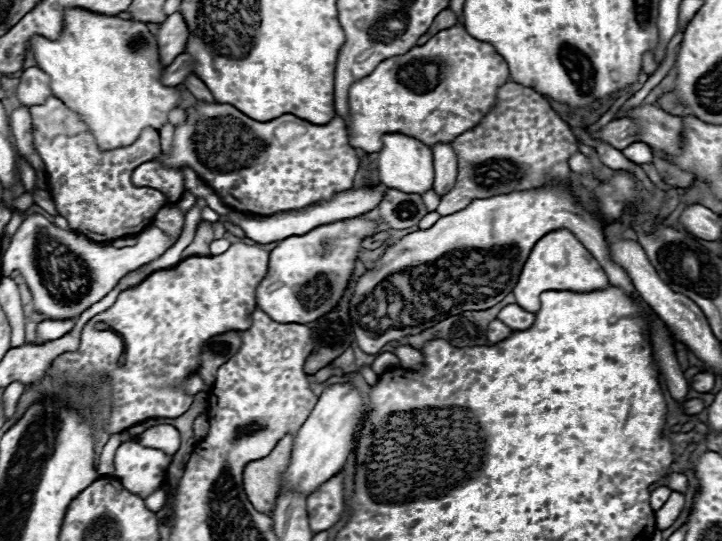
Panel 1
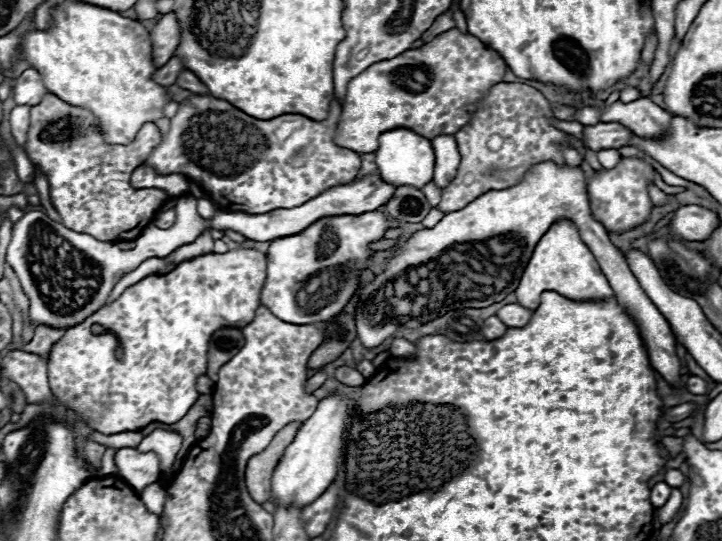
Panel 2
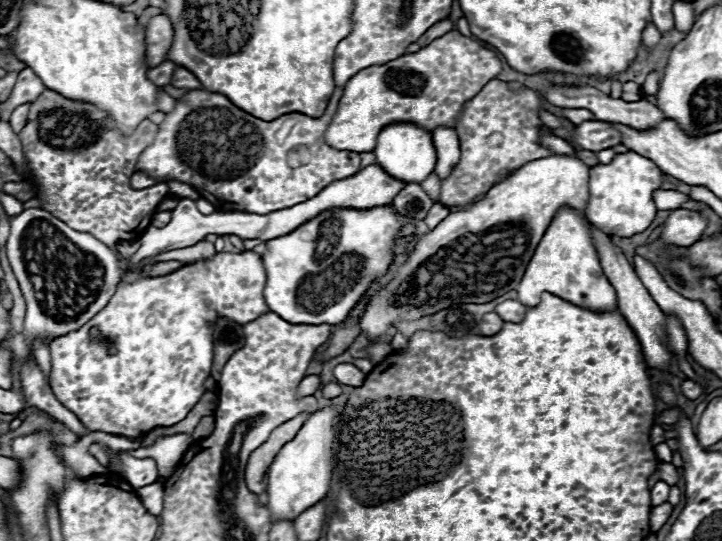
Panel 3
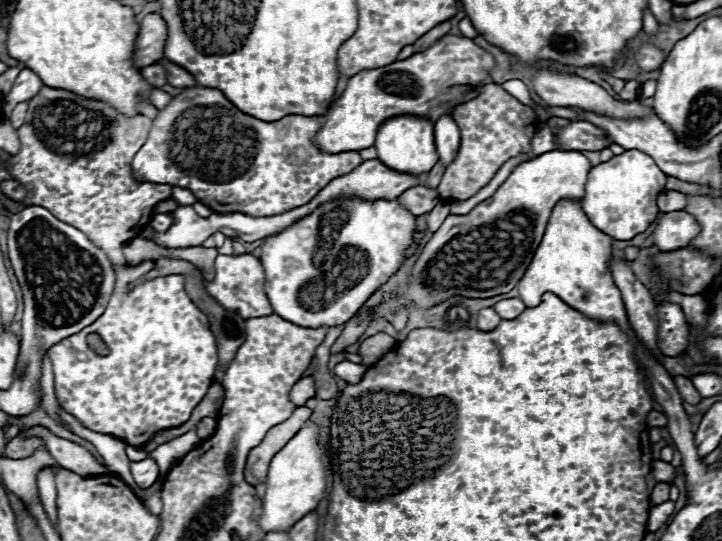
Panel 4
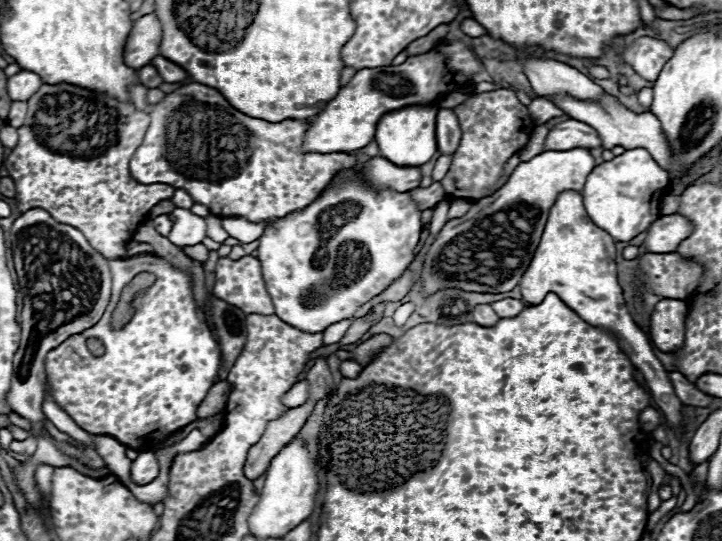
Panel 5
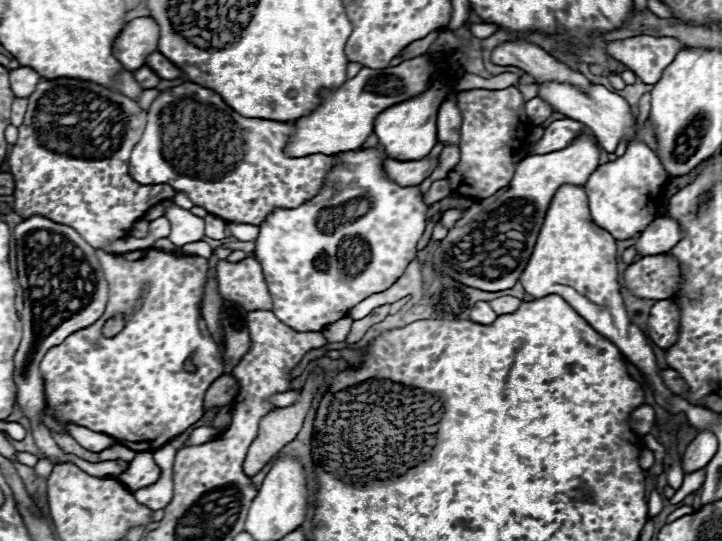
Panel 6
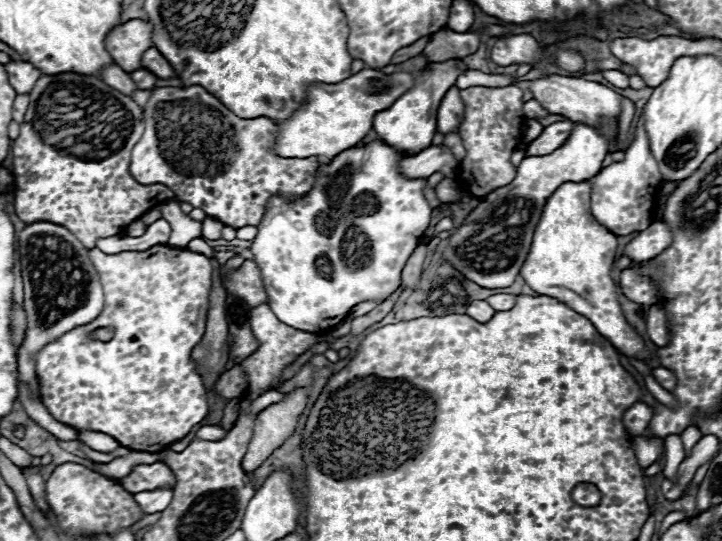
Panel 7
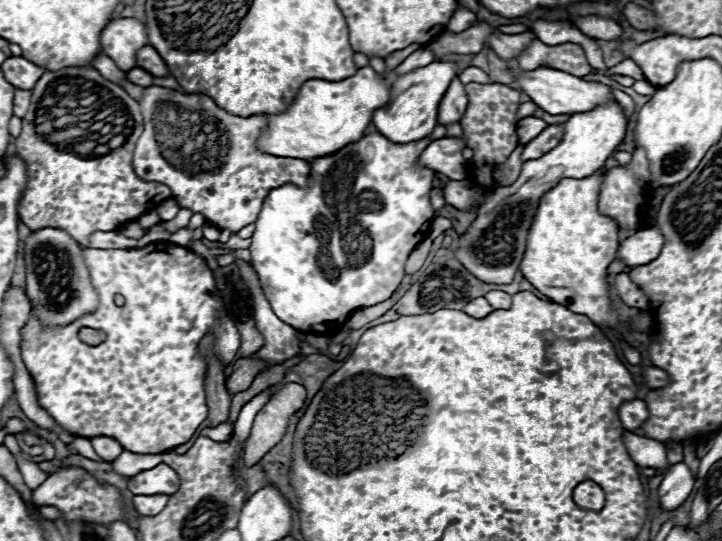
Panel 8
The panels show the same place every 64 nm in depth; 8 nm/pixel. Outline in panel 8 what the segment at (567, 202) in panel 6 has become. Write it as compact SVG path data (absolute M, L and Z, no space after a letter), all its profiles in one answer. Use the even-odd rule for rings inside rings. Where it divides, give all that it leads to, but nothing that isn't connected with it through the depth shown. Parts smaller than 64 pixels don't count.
M602 172L580 180L564 178L540 198L520 272L550 300L568 306L576 314L588 316L596 326L610 330L624 340L626 330L620 330L620 320L612 306L610 284L606 282L606 270L618 250L618 228L616 222L598 212L600 184Z

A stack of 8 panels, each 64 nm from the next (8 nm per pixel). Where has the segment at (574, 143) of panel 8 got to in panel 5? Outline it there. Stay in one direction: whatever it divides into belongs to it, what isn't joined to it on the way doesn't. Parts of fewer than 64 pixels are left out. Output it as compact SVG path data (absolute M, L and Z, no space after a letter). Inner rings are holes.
M586 148L542 152L532 160L518 164L500 190L478 200L468 214L444 224L424 256L424 264L418 274L420 294L428 298L430 294L446 288L478 294L510 292L520 282L538 248L548 212L558 194L566 190L580 192L594 166L594 158Z

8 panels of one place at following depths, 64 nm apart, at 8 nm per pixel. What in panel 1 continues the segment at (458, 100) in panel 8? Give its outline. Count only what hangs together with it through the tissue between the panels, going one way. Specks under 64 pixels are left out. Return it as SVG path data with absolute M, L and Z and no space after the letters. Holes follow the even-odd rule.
M436 144L432 152L434 152L434 172L436 172L432 190L442 198L454 188L456 182L456 154L450 144Z

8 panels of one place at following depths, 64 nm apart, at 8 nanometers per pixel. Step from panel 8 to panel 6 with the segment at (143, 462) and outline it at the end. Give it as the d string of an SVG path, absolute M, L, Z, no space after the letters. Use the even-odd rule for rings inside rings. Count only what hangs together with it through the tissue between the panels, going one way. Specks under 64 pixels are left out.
M34 214L16 224L12 232L16 240L16 262L18 262L18 280L24 288L24 310L20 314L20 322L24 328L20 348L14 356L14 384L16 384L16 404L24 412L24 416L32 424L32 436L36 446L44 454L44 458L56 464L76 464L90 476L118 476L122 474L116 462L86 462L78 456L70 456L58 448L54 438L50 436L50 428L44 426L40 414L46 406L44 400L44 378L40 372L40 362L52 346L62 344L70 334L94 324L106 308L108 302L108 282L102 274L102 266L98 262L96 250L84 242L84 238L70 226L62 226L50 222L50 218L42 218Z

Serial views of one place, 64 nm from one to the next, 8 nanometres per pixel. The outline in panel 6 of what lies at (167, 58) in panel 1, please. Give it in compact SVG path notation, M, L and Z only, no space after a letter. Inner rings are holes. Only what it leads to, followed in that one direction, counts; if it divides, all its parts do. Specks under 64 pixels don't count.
M150 16L130 20L114 42L116 58L130 72L142 68L154 50L158 50L158 24Z

